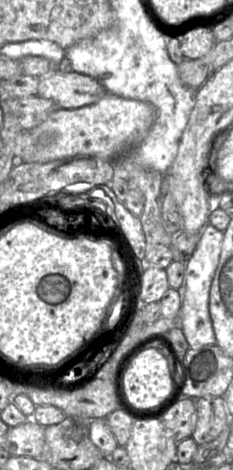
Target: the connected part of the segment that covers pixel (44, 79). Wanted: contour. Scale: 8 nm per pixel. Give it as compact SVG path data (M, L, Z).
M57 66L38 78L38 96L53 101L63 109L96 103L108 93L94 78L74 71L62 72Z

